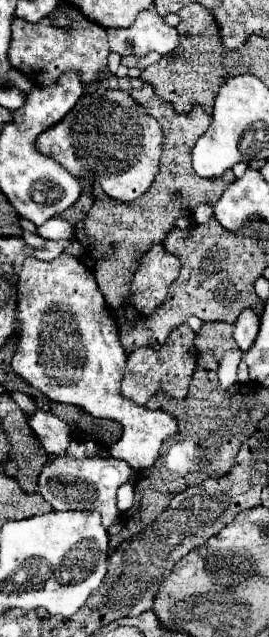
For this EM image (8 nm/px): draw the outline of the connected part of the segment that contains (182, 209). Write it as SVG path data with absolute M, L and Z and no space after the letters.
M153 98L145 102L145 106L147 106L147 112L161 124L165 138L163 138L159 172L151 188L147 190L147 194L143 194L133 202L121 202L107 196L99 184L93 184L95 202L83 220L85 226L77 234L77 240L83 244L83 250L87 252L87 256L95 260L95 266L93 266L95 280L99 284L99 290L105 296L105 302L113 310L119 310L127 304L127 298L131 296L133 274L139 266L139 260L155 244L161 244L167 238L167 234L175 228L175 222L179 218L191 218L195 206L199 204L215 206L219 196L225 192L225 188L231 182L235 182L235 174L231 170L227 170L227 174L219 178L201 178L199 174L195 174L191 166L191 150L197 138L205 134L211 122L211 116L207 112L195 106L191 112L179 114L173 110L171 104L159 102L161 104L159 106L153 102L159 102L159 100Z

